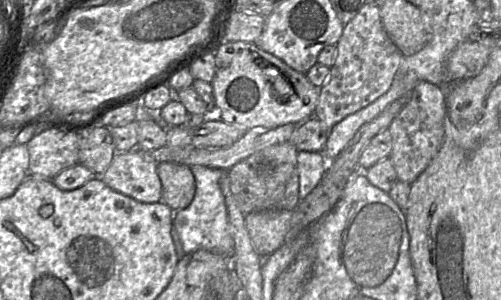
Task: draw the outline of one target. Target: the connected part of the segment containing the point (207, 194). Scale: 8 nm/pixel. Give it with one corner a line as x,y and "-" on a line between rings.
194,165
190,167
195,179
195,195
188,207
176,211
173,216
172,239
179,260
185,255
206,249
232,257
234,240
228,221
225,199
220,186
223,170

